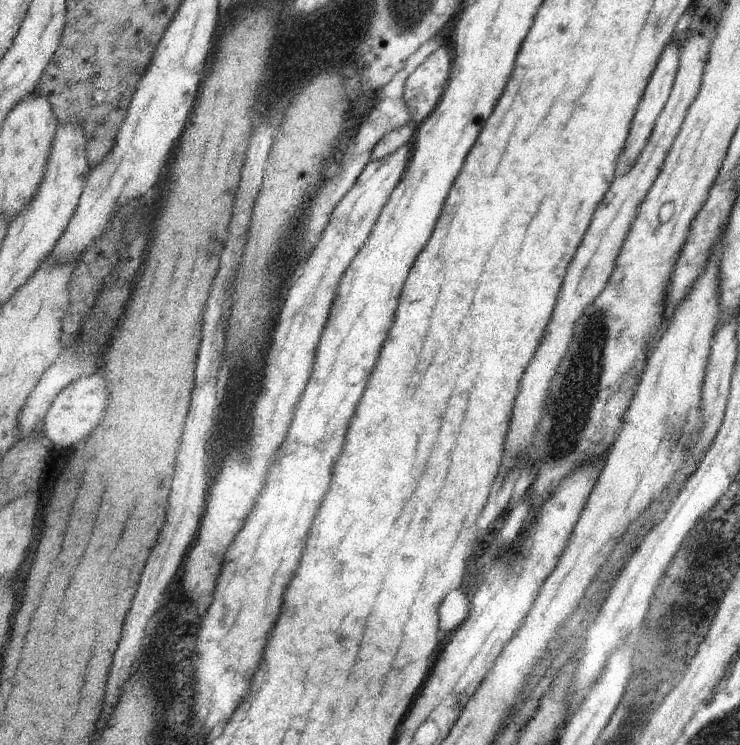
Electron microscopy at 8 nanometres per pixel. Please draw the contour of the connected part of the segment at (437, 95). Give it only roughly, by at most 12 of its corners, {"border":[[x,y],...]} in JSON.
{"border":[[439,47],[408,76],[402,94],[415,125],[431,116],[450,82]]}

